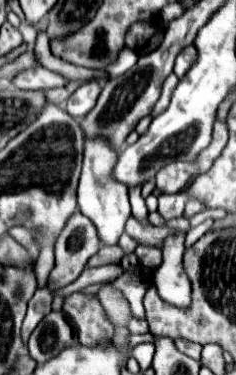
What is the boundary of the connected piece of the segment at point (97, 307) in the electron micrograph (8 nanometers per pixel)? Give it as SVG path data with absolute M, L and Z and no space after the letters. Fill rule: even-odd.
M71 293L65 297L63 313L73 323L81 345L105 345L113 337L113 325L97 295Z

